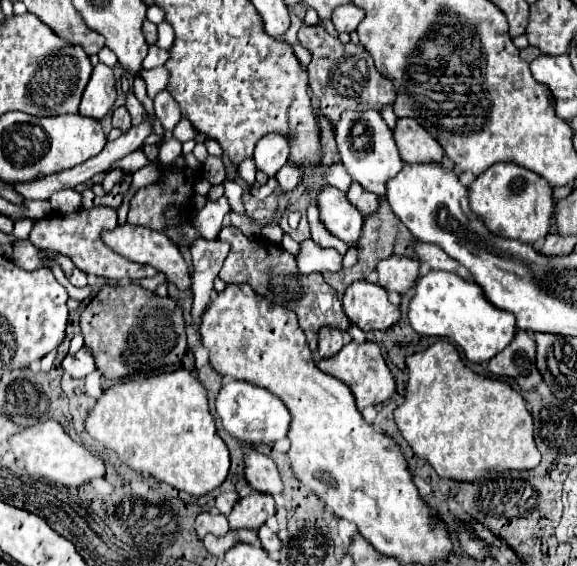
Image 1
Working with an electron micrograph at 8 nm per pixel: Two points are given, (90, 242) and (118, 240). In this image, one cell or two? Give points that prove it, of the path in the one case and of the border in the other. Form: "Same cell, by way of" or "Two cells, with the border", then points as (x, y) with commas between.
Two cells, with the border (116, 223), (115, 228), (112, 230), (103, 230), (99, 234), (103, 244), (106, 244), (110, 249), (113, 249), (116, 253), (130, 261), (150, 265)

